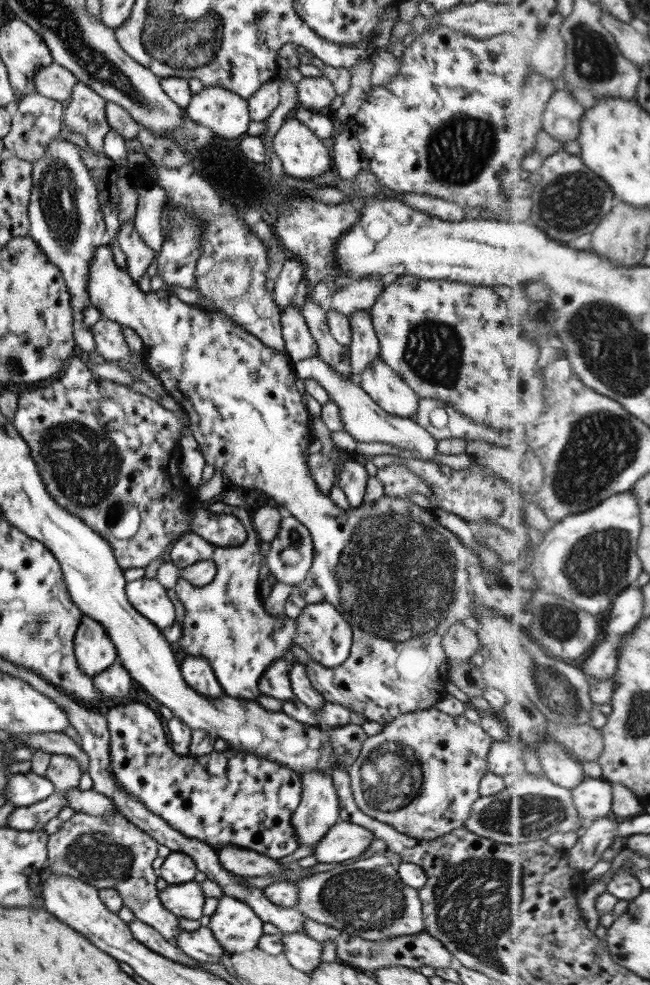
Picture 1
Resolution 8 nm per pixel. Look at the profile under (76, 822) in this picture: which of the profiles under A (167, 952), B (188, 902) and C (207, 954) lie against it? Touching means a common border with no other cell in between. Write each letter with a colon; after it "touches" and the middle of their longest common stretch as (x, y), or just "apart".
A: touches (153, 929)
B: touches (164, 908)
C: touches (174, 936)

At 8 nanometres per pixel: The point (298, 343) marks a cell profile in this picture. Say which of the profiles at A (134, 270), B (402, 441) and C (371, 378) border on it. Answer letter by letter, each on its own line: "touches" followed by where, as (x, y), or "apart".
A: apart
B: touches (305, 358)
C: apart

